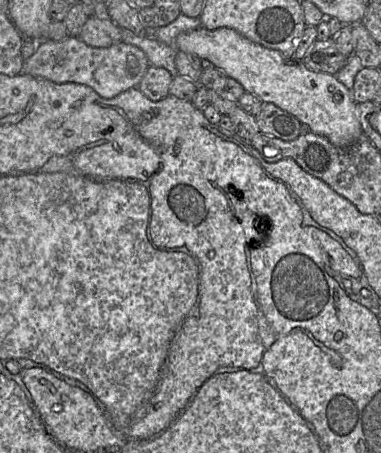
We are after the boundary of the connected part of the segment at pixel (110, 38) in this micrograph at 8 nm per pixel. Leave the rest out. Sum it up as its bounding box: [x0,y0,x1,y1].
[78,16,122,48]

